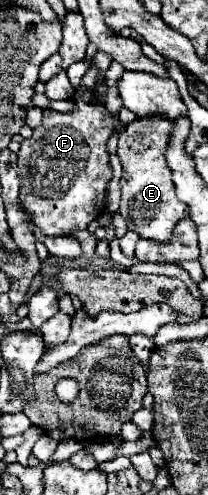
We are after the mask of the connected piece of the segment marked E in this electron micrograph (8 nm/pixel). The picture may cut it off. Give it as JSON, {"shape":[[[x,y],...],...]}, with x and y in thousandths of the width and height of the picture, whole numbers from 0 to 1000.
{"shape":[[[726,232],[649,240],[572,273],[563,313],[591,333],[572,430],[601,438],[620,467],[649,467],[726,487],[803,487],[861,442],[909,438],[909,418],[841,394],[822,341],[793,321],[832,261],[832,240],[803,240],[784,232]]]}

